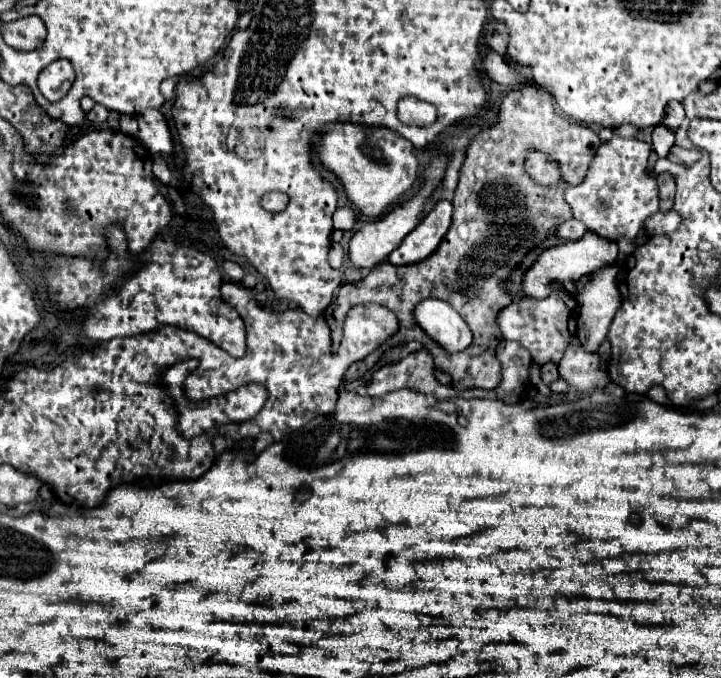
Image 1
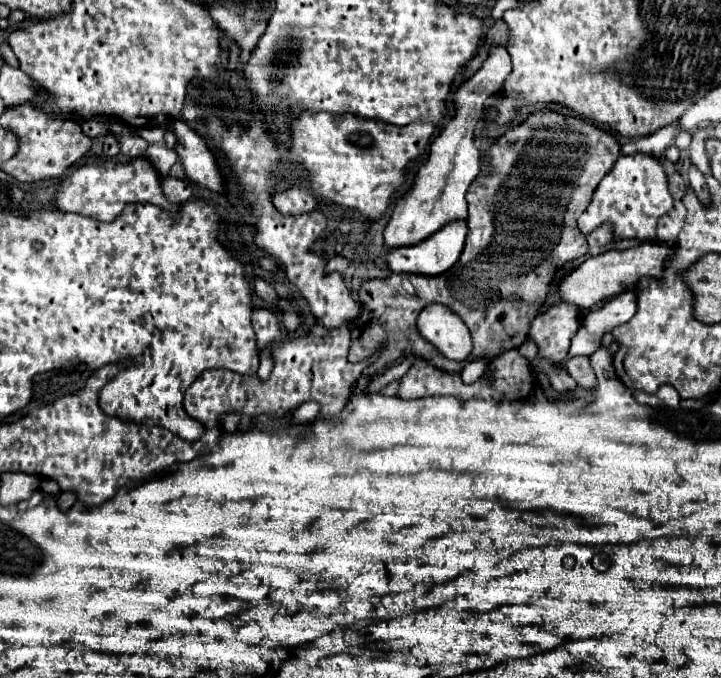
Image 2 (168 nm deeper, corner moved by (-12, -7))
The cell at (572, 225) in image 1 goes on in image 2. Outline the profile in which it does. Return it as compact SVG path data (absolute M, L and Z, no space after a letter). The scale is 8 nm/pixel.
M608 224L598 226L592 234L588 234L588 236L586 236L586 240L588 240L588 246L590 246L590 254L596 254L600 246L604 246L604 244L608 244L608 242L612 242L612 240L614 240L612 226L608 226Z

